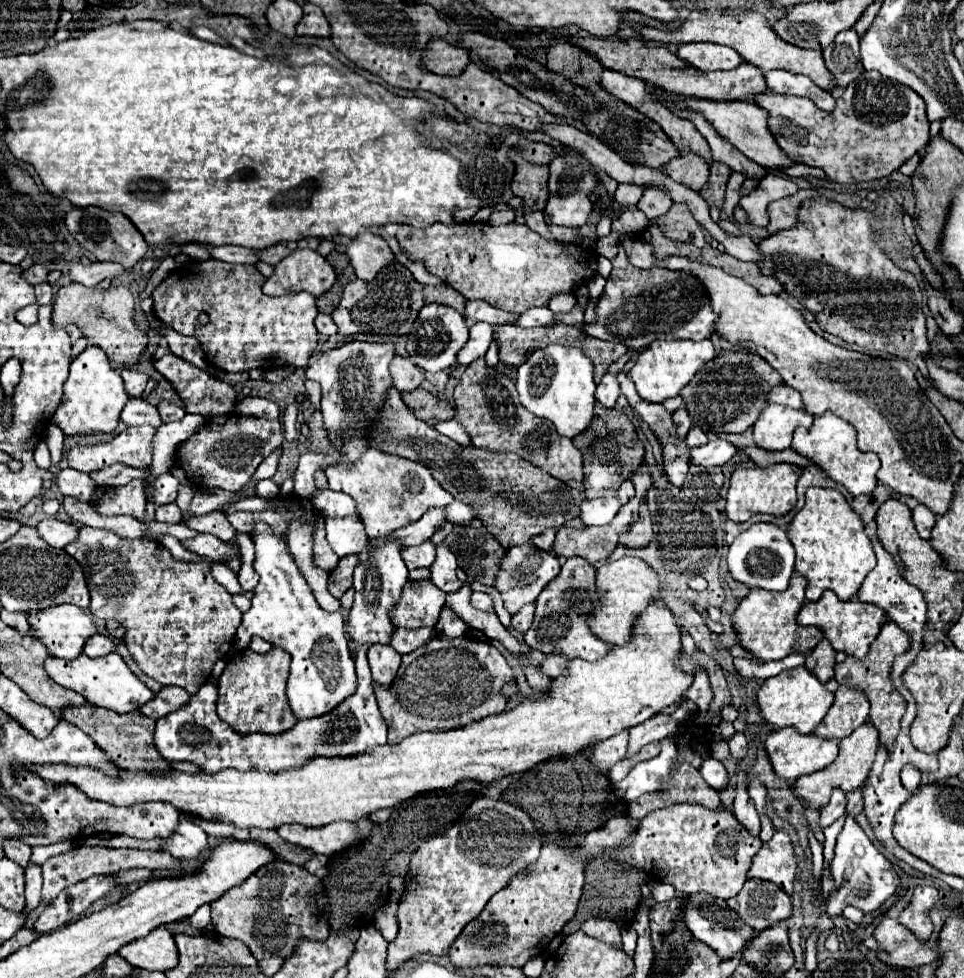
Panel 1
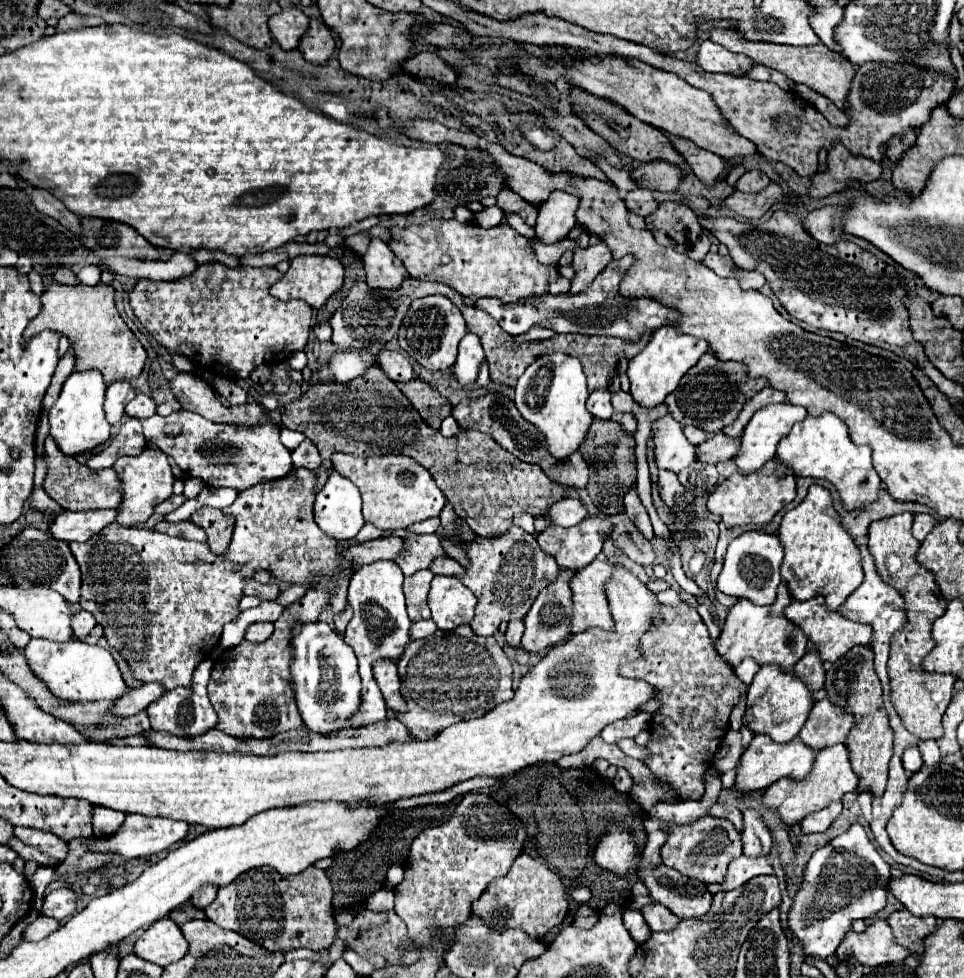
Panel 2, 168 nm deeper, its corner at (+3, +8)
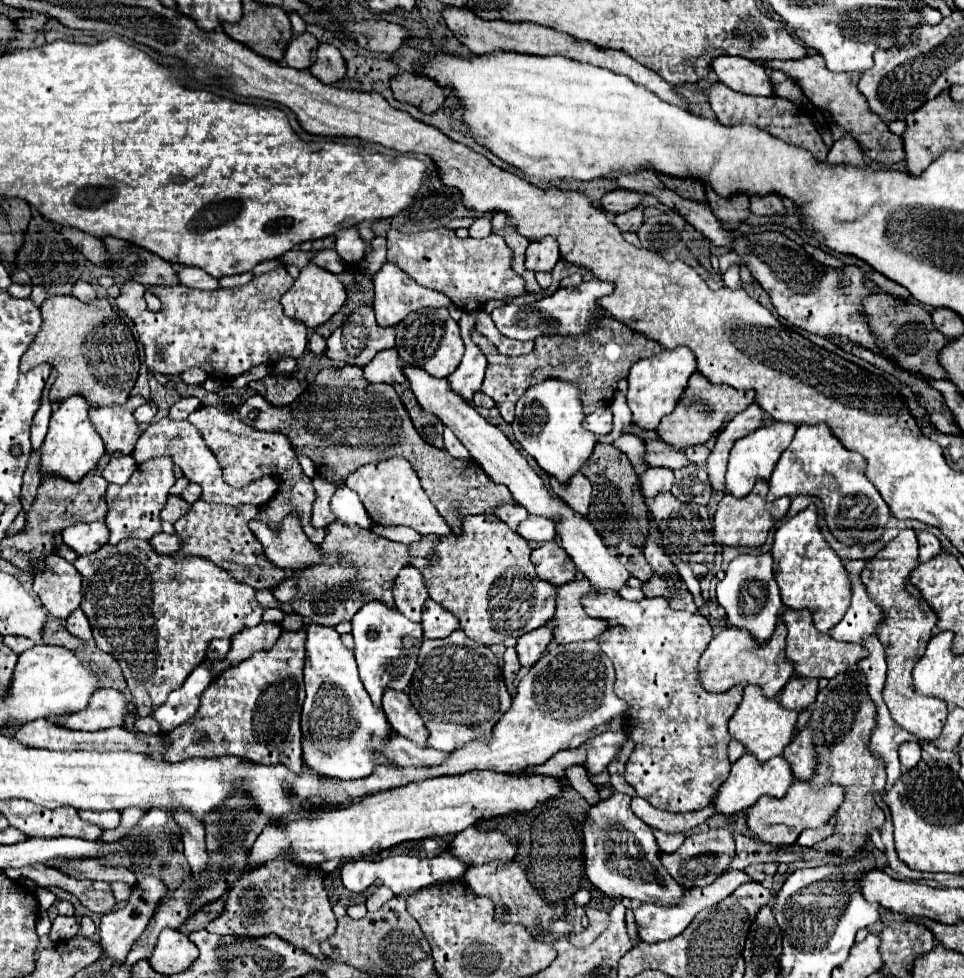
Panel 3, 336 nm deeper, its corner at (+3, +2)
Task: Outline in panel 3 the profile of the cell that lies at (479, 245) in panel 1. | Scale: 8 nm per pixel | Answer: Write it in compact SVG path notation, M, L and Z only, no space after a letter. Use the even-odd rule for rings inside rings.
M428 229L418 233L388 231L388 261L406 271L418 285L440 291L462 311L478 311L492 299L514 299L526 295L524 277L512 269L512 249L504 237L488 235L484 239L460 239L452 229Z

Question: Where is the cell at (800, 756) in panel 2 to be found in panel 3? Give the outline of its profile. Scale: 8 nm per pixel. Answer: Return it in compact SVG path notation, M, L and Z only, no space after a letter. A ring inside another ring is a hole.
M742 755L734 765L732 771L728 775L728 779L720 785L718 789L718 797L714 799L716 811L724 813L724 815L732 815L732 813L740 813L748 807L752 807L762 795L772 795L772 797L784 797L786 791L790 789L790 785L794 783L794 773L790 763L780 755L780 757L772 757L766 763L760 763L756 759L756 755Z

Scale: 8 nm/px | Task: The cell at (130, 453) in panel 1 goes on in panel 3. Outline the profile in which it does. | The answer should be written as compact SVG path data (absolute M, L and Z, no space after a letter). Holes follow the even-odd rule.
M114 453L108 461L108 465L104 467L102 471L102 477L108 481L108 483L118 483L118 485L124 485L132 471L136 469L136 461L132 455L124 455L124 453Z

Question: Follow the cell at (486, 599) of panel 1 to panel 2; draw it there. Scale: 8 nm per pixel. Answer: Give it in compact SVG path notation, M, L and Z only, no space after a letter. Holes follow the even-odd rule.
M436 575L428 593L432 619L442 631L452 631L460 623L470 623L474 617L476 597L456 577Z

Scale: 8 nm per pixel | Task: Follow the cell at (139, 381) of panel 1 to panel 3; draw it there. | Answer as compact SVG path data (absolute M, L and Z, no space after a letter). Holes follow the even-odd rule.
M140 395L130 397L122 405L106 405L106 407L96 407L92 409L92 423L100 437L106 443L106 451L114 453L132 453L132 447L136 445L136 439L140 437L140 427L132 413L144 405L146 399Z

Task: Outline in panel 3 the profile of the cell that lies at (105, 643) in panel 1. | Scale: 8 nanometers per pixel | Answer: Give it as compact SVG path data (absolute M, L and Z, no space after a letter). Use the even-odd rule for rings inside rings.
M76 609L76 611L66 619L66 629L68 629L72 635L80 637L80 639L90 639L90 637L92 637L92 629L90 629L90 625L88 625L88 619L86 619L86 615L84 615L80 609Z

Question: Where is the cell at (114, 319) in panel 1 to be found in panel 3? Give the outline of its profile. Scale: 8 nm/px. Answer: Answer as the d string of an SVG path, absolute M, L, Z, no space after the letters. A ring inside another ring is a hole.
M72 295L48 297L42 307L42 327L32 345L20 359L20 371L48 361L58 369L58 377L50 389L50 399L64 401L68 395L84 395L94 407L124 403L138 377L138 347L128 325L112 309L108 297L82 303Z

